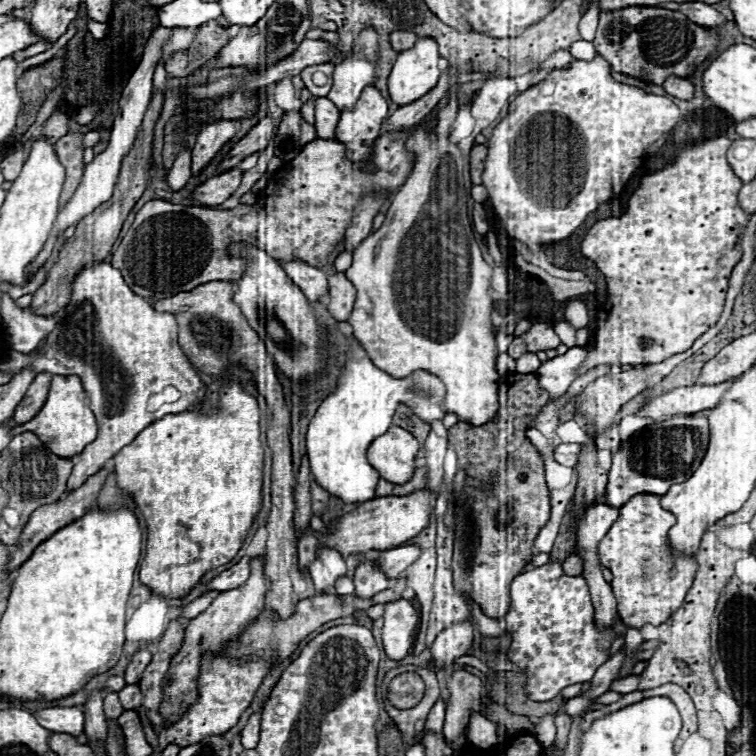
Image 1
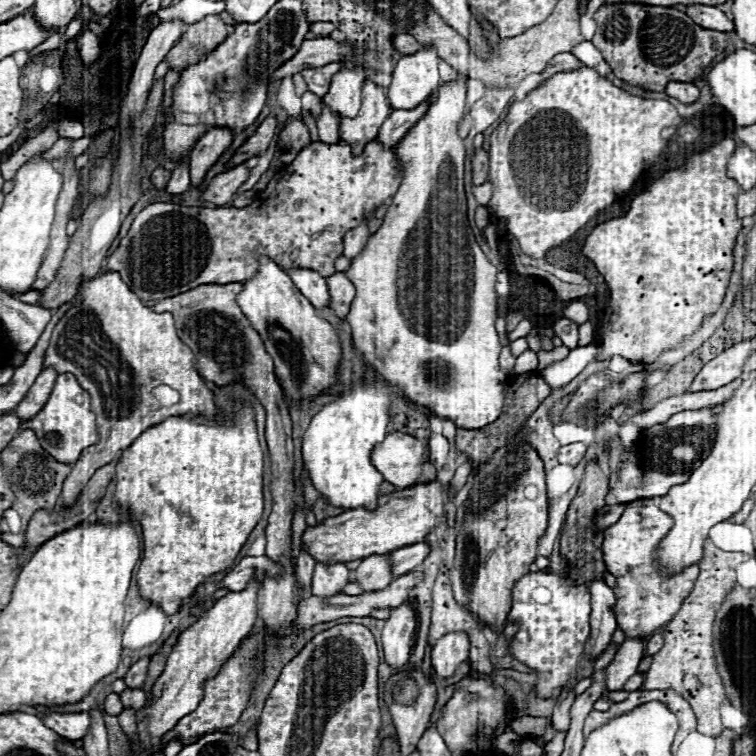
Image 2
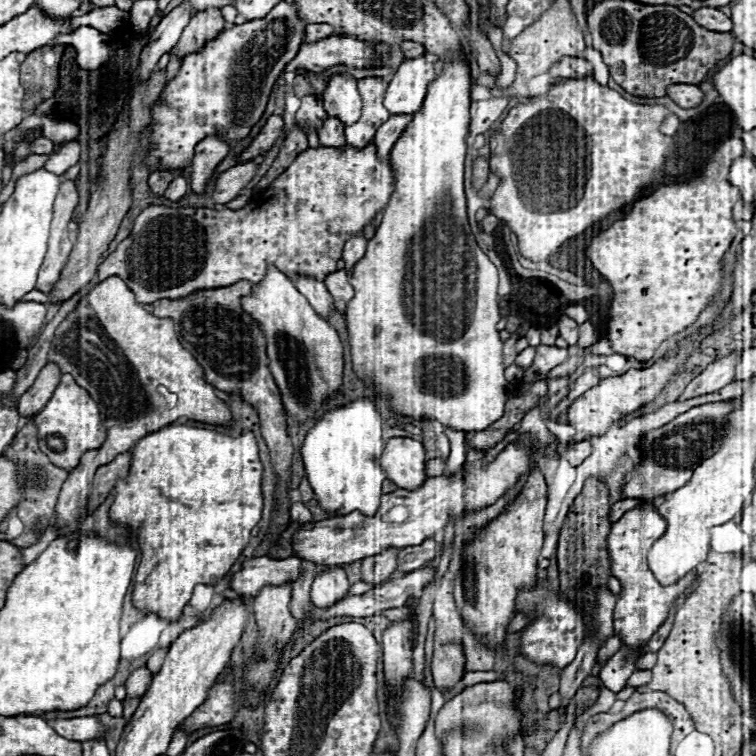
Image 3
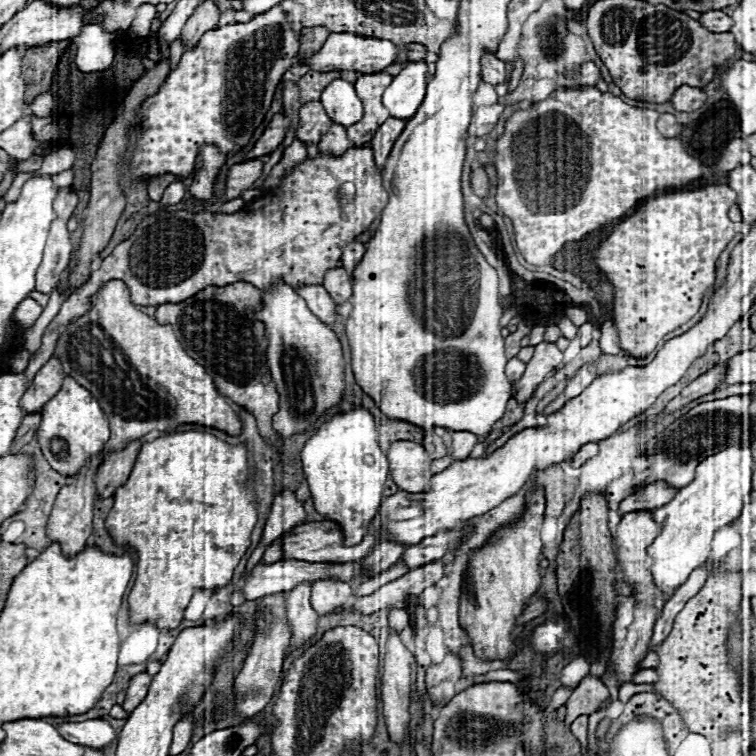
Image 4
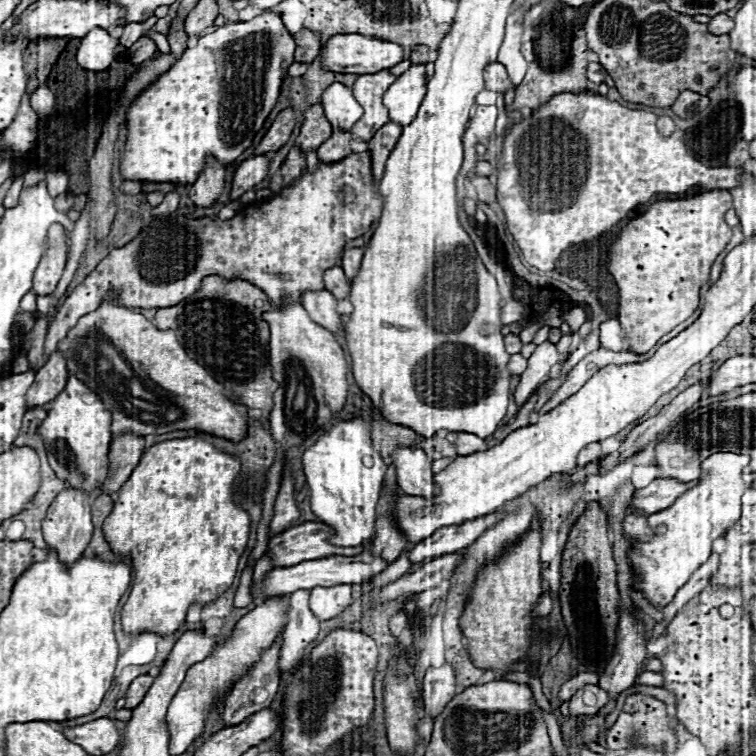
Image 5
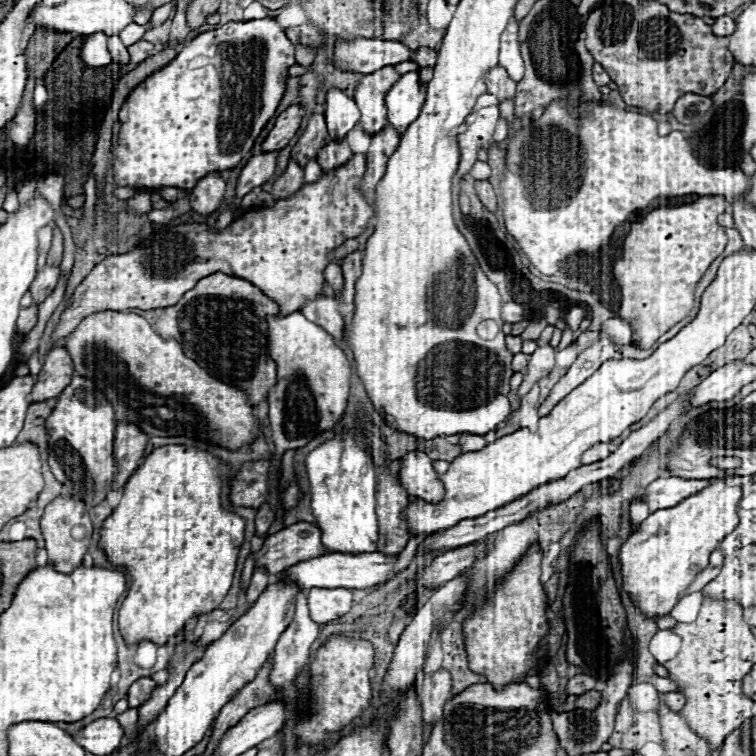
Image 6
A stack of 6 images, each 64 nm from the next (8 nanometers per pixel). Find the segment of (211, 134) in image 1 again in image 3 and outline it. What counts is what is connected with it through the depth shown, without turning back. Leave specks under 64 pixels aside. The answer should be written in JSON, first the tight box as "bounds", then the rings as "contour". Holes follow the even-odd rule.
{"bounds":[190,138,228,194],"contour":[[[204,138],[196,146],[196,154],[190,166],[190,188],[196,194],[204,194],[208,188],[208,182],[216,170],[216,166],[226,158],[228,154],[228,144],[222,142],[220,138]]]}

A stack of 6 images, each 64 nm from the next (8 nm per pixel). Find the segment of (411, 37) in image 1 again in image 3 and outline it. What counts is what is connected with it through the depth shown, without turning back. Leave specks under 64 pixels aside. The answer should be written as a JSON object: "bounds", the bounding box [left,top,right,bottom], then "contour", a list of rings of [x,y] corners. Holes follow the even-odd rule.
{"bounds":[400,40,424,58],"contour":[[[406,40],[406,42],[402,42],[400,46],[402,46],[402,52],[404,52],[406,58],[418,58],[418,56],[424,54],[424,46],[418,44],[418,42],[410,42],[410,40]]]}

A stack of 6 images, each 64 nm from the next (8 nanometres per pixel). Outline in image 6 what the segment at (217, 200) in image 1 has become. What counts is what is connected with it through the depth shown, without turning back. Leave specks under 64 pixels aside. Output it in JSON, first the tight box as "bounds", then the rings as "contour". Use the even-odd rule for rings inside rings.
{"bounds":[236,152,278,198],"contour":[[[266,152],[266,154],[252,156],[248,160],[248,164],[244,166],[240,178],[238,178],[236,196],[242,198],[250,190],[254,190],[256,186],[266,184],[274,176],[274,172],[276,172],[276,160],[278,160],[278,156],[274,152]]]}

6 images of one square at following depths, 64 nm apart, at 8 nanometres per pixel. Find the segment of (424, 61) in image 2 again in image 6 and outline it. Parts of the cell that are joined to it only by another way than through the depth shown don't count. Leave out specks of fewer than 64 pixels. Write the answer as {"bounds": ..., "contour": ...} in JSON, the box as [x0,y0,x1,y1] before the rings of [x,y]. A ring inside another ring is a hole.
{"bounds":[386,72,426,134],"contour":[[[406,72],[386,94],[388,122],[400,134],[418,118],[426,98],[426,88],[418,80],[418,72]]]}

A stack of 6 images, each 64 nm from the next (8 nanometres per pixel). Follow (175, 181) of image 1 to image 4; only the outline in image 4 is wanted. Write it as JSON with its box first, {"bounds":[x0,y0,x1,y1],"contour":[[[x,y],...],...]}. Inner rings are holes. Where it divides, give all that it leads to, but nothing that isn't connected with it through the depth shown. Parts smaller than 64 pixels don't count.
{"bounds":[162,180,184,208],"contour":[[[178,180],[178,182],[172,182],[168,188],[166,188],[166,192],[164,192],[164,196],[162,196],[162,208],[168,208],[168,206],[174,206],[174,204],[178,204],[180,200],[182,200],[182,196],[184,196],[184,184]]]}

